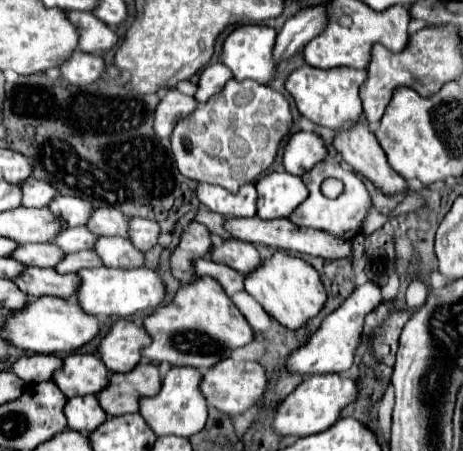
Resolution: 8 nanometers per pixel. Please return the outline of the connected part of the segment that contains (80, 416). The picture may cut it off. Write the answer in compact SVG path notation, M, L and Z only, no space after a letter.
M85 395L85 397L67 399L65 417L69 429L79 431L81 435L89 435L107 419L107 413L101 409L95 395Z

